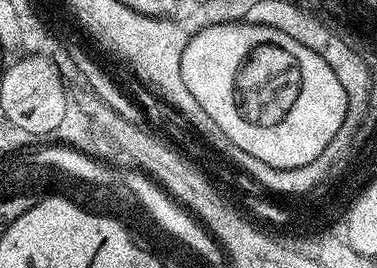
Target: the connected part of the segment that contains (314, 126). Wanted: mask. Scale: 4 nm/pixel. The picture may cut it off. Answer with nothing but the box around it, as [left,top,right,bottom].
[180,22,348,169]

